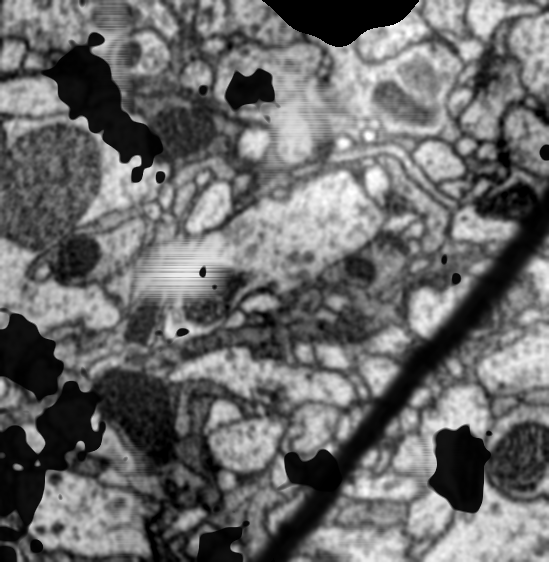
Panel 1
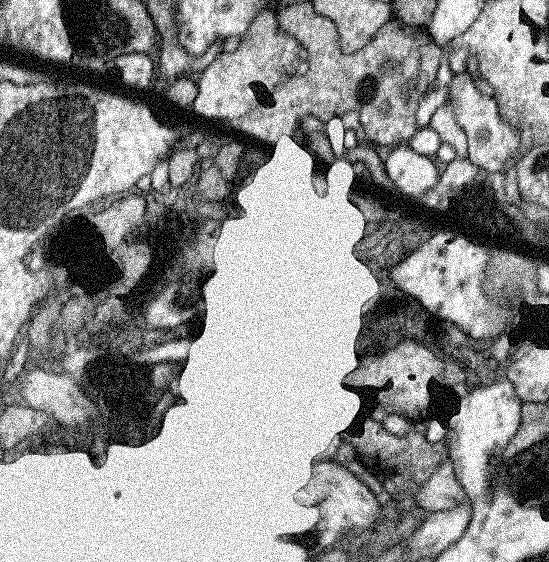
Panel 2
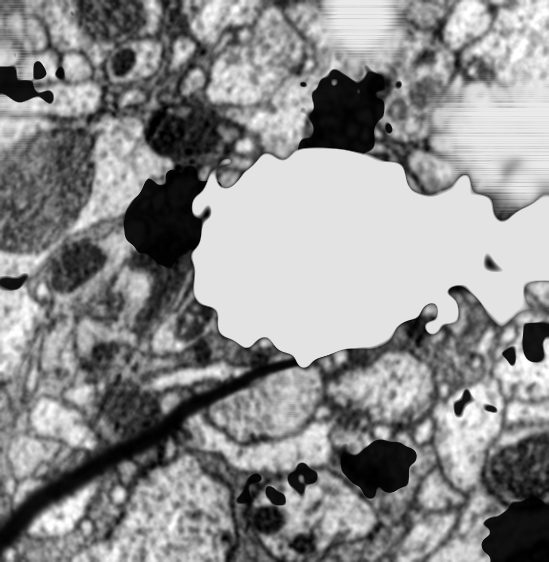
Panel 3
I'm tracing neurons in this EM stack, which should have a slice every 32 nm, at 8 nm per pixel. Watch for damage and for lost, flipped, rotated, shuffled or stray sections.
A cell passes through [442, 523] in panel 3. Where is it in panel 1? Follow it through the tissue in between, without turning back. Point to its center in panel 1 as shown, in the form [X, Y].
[430, 515]

